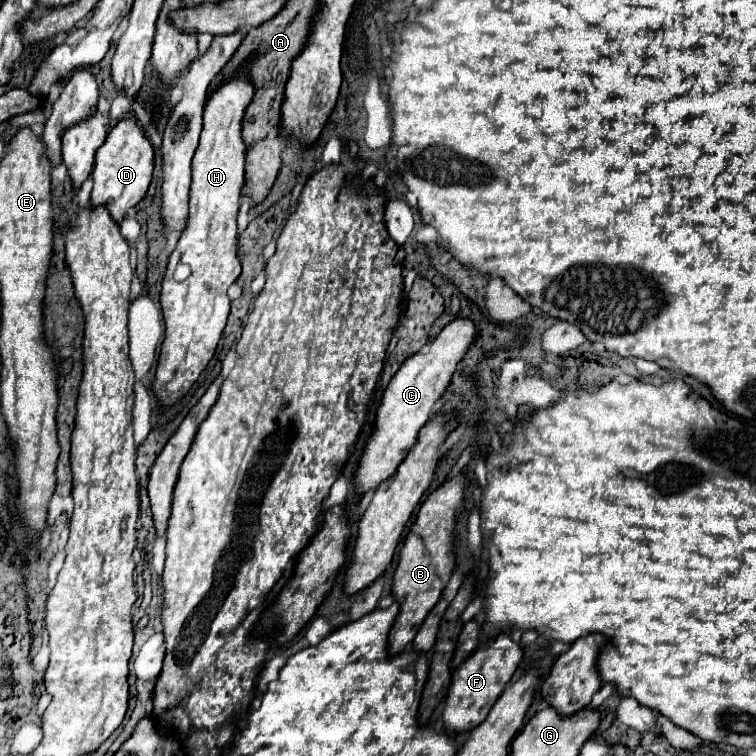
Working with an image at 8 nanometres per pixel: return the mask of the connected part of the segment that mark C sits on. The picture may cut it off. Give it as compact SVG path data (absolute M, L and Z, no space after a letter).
M458 315L452 319L442 333L422 351L408 357L404 365L398 369L394 379L384 391L382 405L378 409L378 421L372 437L368 439L368 445L364 449L364 455L360 457L360 467L356 473L356 489L358 493L366 493L374 489L378 483L384 481L384 477L392 475L402 457L414 447L418 441L418 433L428 421L436 401L450 385L450 379L458 367L458 363L464 359L466 351L474 343L476 337L476 323L468 317Z

